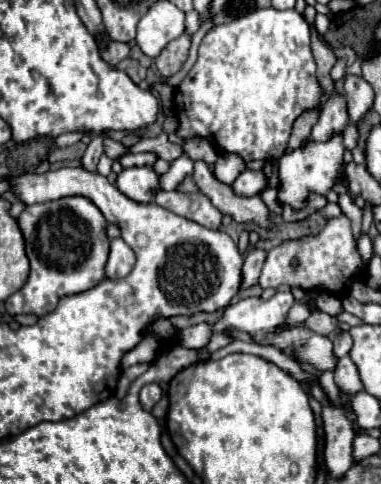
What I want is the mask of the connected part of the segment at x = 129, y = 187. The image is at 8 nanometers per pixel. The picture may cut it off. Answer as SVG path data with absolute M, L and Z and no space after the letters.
M150 166L142 168L124 168L116 180L118 190L136 202L150 202L158 190L158 174Z

